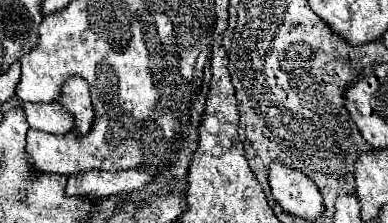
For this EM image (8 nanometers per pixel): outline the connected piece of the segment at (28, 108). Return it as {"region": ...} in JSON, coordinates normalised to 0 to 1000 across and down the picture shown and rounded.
{"region":[[[149,457],[131,462],[59,462],[72,556],[80,574],[98,574],[108,592],[134,601],[170,601],[180,592],[186,529],[160,493]]]}

